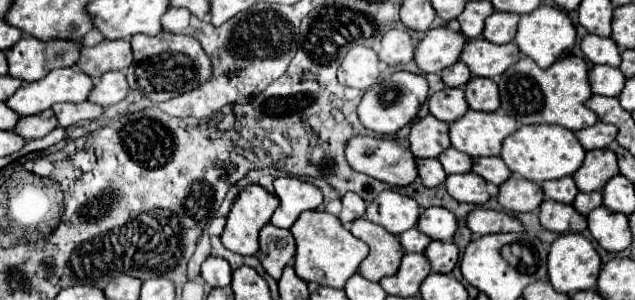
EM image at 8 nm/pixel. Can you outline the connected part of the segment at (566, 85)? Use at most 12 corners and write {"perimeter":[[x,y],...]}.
{"perimeter":[[579,56],[499,76],[501,110],[577,132],[597,122]]}

